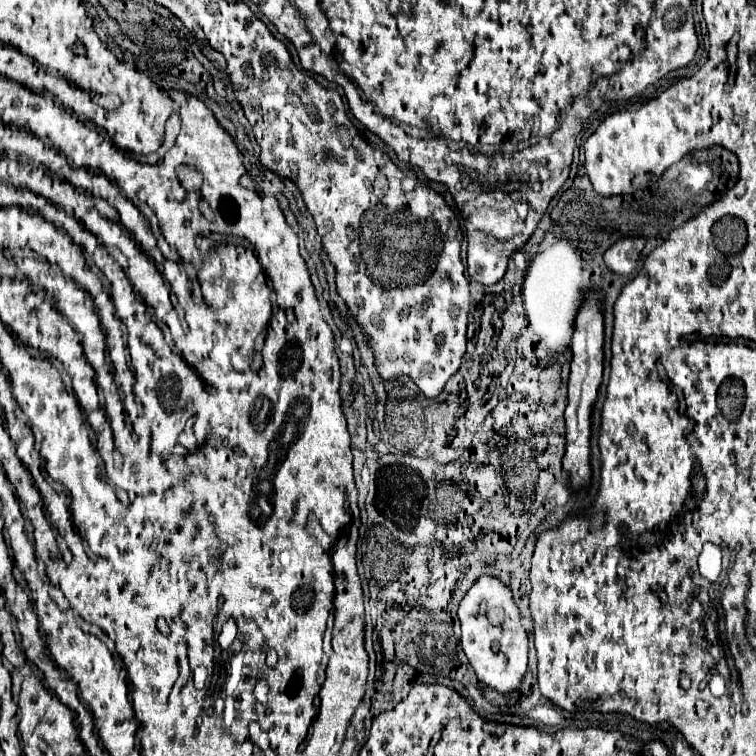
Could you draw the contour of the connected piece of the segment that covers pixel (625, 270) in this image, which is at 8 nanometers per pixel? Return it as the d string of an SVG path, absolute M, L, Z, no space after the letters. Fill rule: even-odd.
M621 239L605 251L603 261L607 269L613 271L615 275L631 275L639 263L641 249L643 249L641 239Z

